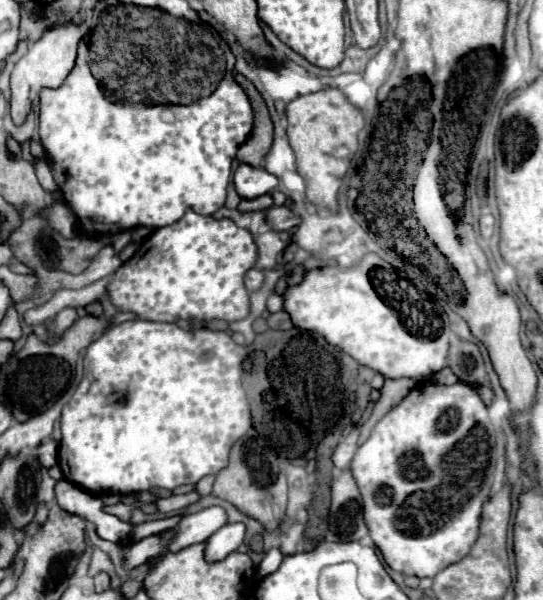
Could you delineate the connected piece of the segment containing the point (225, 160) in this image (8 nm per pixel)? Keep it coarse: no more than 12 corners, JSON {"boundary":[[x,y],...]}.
{"boundary":[[89,37],[39,138],[87,238],[225,204],[253,110],[109,102]]}

